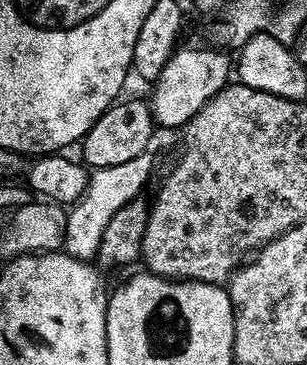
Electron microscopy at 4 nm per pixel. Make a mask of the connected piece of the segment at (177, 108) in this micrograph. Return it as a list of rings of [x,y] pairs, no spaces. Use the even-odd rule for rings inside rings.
[[[178,47],[172,58],[167,62],[167,66],[163,66],[163,70],[158,74],[155,83],[152,85],[152,88],[154,88],[151,107],[153,119],[160,127],[162,124],[165,128],[184,129],[185,123],[195,114],[199,114],[199,110],[203,110],[203,106],[207,106],[207,102],[211,98],[215,98],[215,94],[219,94],[225,89],[226,84],[230,83],[230,57],[228,60],[224,56],[226,53],[216,47],[206,47]]]

